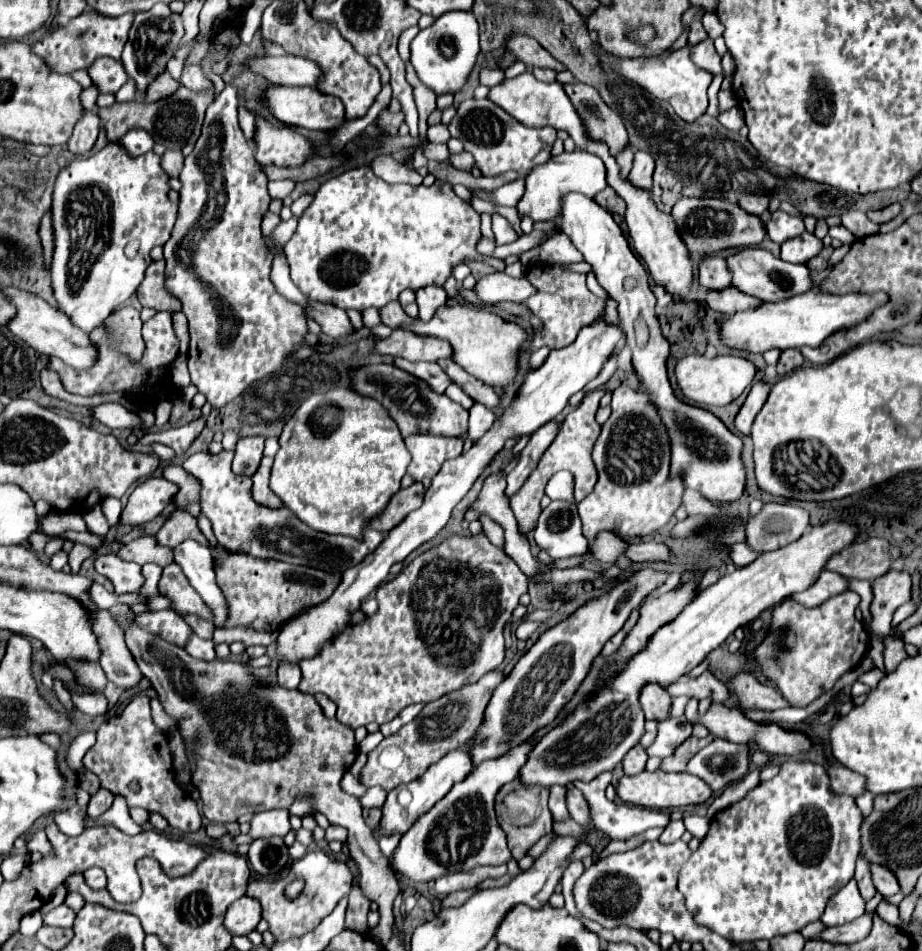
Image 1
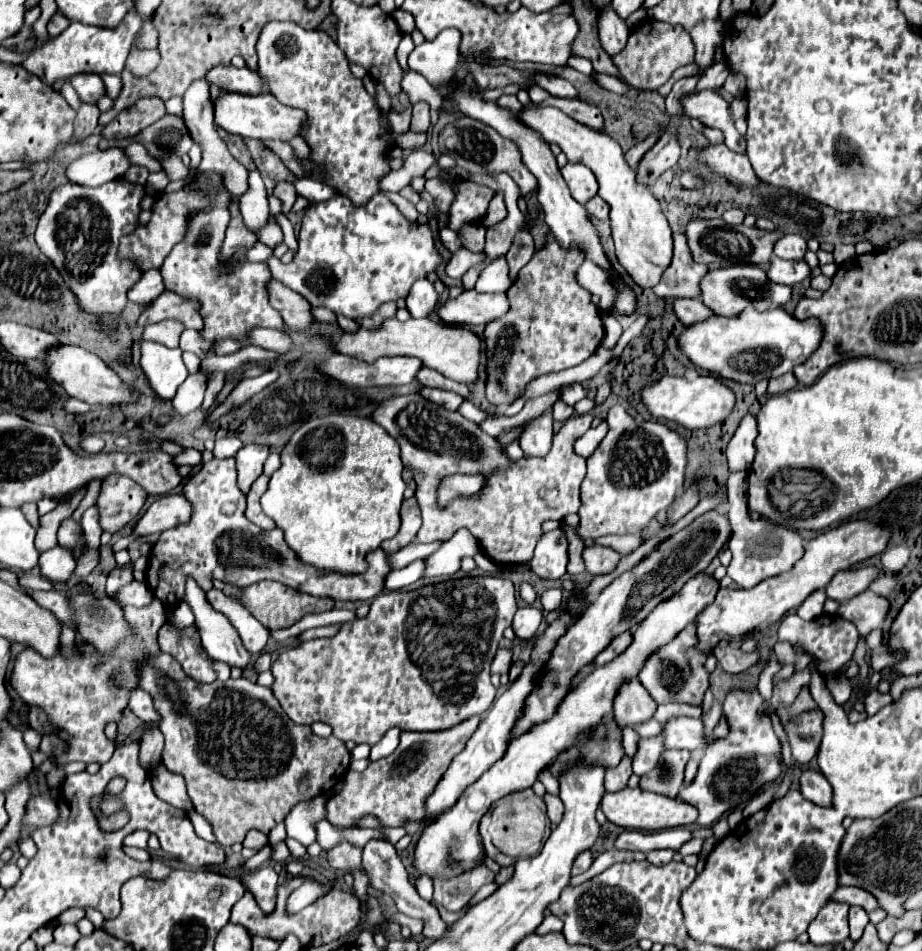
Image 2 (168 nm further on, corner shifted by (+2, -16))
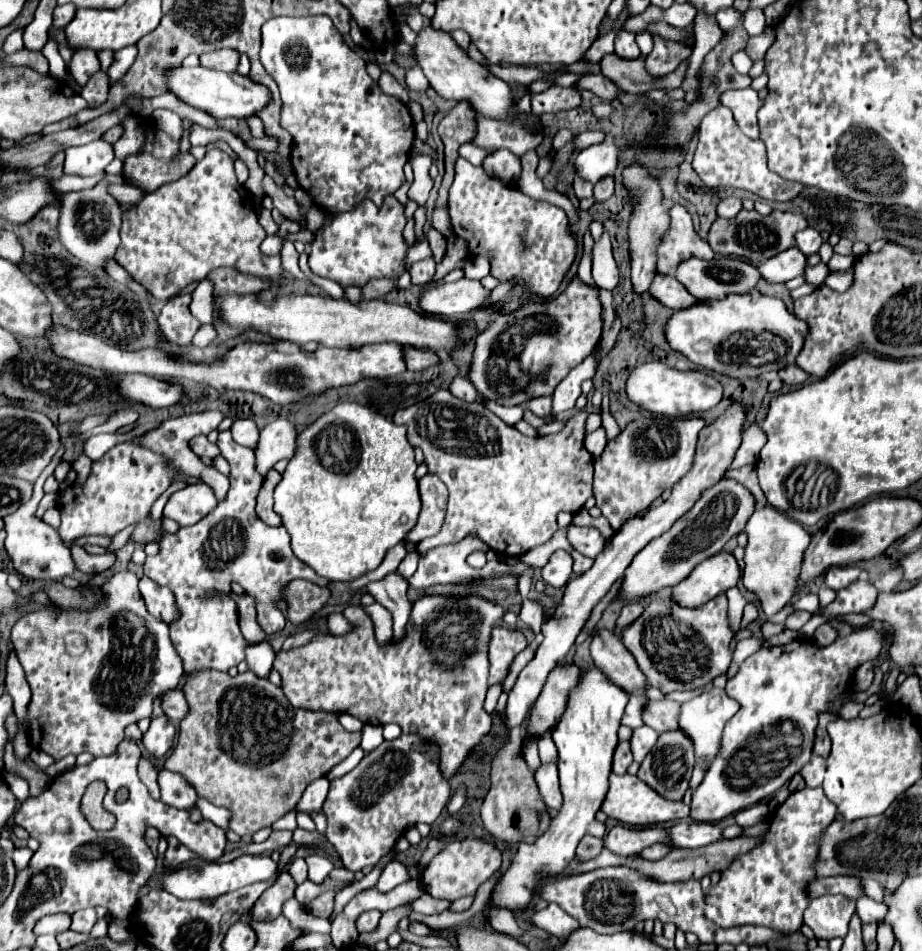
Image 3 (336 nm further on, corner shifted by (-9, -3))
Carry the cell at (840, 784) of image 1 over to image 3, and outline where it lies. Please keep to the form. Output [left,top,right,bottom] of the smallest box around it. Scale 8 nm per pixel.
[800,757,824,787]

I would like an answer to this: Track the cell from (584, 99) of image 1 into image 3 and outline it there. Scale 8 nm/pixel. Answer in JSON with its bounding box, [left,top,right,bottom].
[532,87,582,113]

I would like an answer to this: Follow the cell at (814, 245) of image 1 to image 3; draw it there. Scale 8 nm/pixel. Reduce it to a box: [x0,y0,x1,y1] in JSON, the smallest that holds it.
[758,247,806,283]

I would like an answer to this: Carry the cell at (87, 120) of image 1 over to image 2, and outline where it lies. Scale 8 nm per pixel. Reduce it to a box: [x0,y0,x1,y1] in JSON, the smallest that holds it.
[75,104,99,140]

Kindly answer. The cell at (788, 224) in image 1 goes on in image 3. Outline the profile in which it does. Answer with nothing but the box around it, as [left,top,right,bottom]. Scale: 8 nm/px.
[796,227,822,255]

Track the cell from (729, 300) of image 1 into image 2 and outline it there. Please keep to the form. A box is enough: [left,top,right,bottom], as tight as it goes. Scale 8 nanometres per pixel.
[673,298,715,326]

